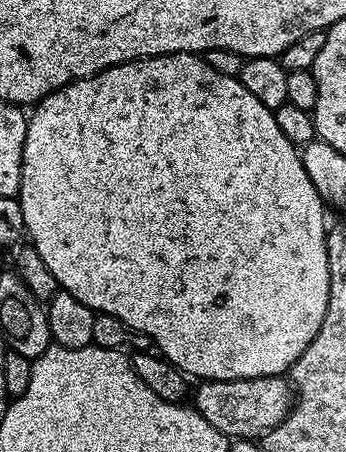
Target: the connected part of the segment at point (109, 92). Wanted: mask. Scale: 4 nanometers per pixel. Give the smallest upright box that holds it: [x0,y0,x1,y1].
[17,53,329,381]

